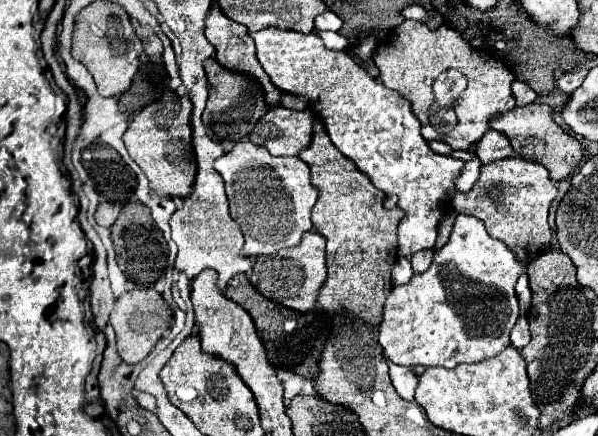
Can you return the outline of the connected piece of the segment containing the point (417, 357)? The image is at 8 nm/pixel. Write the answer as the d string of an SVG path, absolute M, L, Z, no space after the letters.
M458 215L448 243L434 253L432 265L404 285L394 285L384 303L384 317L378 325L378 341L384 355L402 367L456 367L460 363L478 363L496 357L510 345L510 331L518 319L518 297L514 285L526 273L526 265L518 263L510 249L490 237L480 219Z

